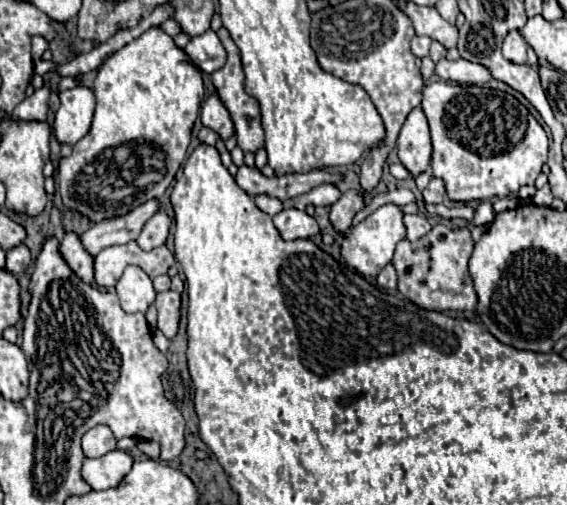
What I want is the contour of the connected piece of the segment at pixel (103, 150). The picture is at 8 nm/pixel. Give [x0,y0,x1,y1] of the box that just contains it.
[58,27,204,223]

